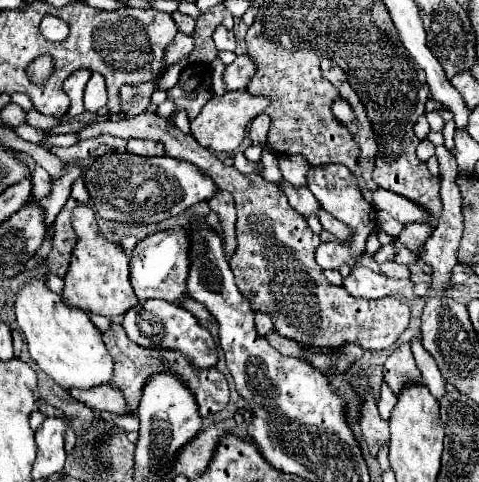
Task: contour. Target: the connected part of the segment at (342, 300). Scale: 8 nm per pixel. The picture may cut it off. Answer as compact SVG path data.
M140 113L132 119L120 121L104 119L82 127L76 131L76 135L78 139L96 139L100 135L112 135L120 139L160 139L166 147L166 155L200 167L218 189L230 191L238 213L238 247L230 259L236 285L250 301L254 311L270 315L280 335L300 343L312 343L316 347L358 343L364 349L388 349L408 327L410 307L406 303L394 297L382 297L374 301L352 297L344 287L328 283L328 279L322 275L322 267L314 259L320 237L312 233L306 219L298 211L292 211L288 197L276 183L268 183L256 173L244 175L236 167L224 165L206 147L200 147L192 135L184 135L182 131L168 127L166 119L154 113Z

